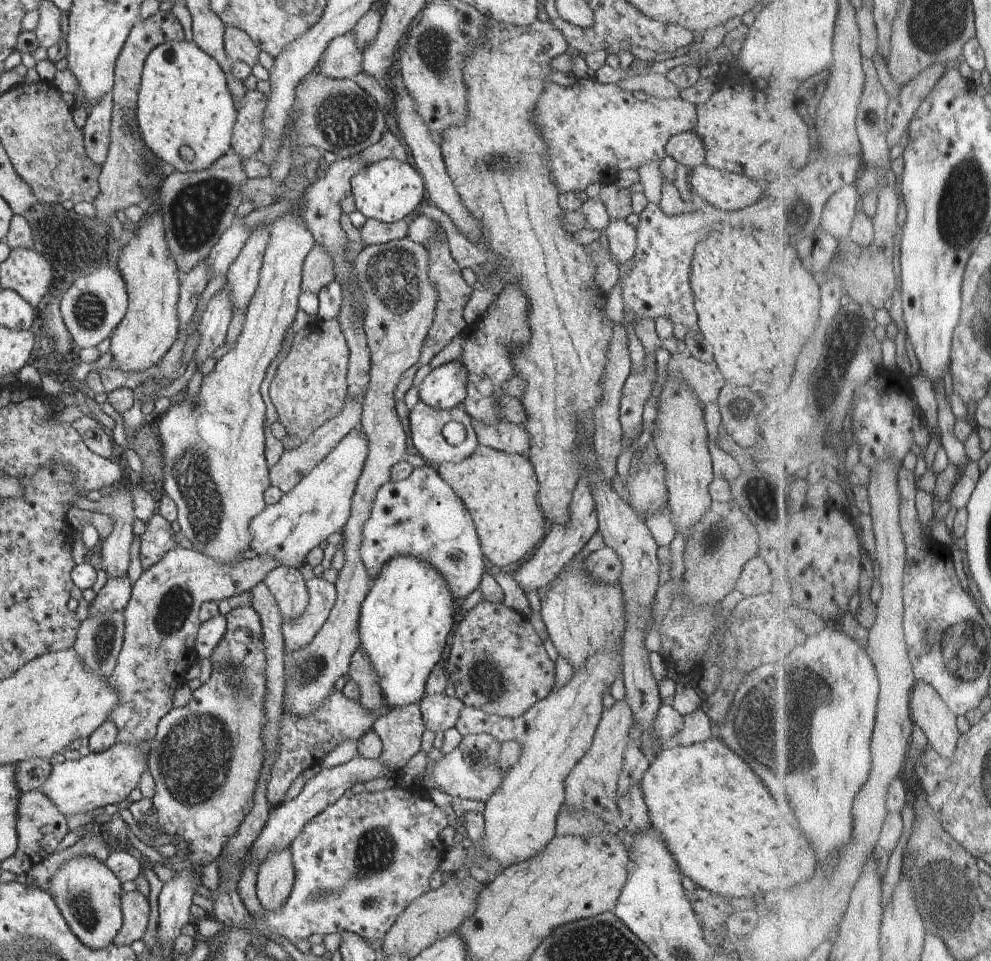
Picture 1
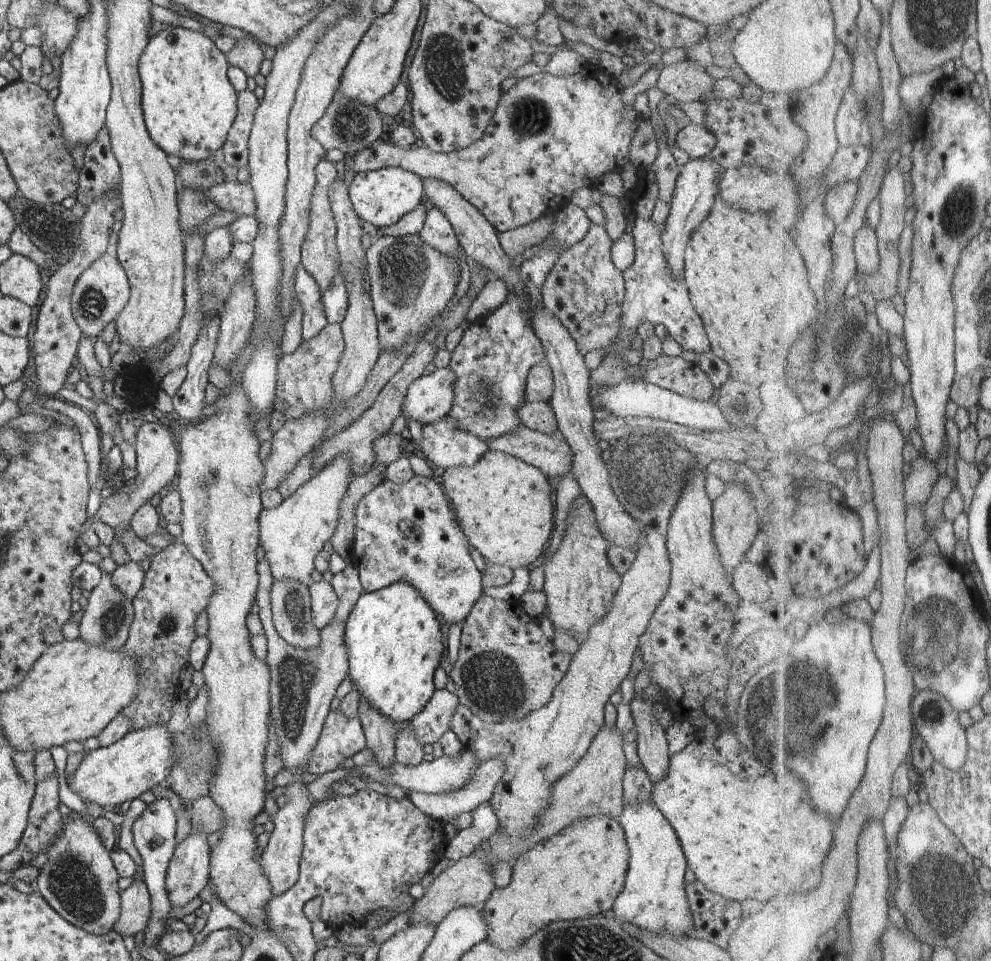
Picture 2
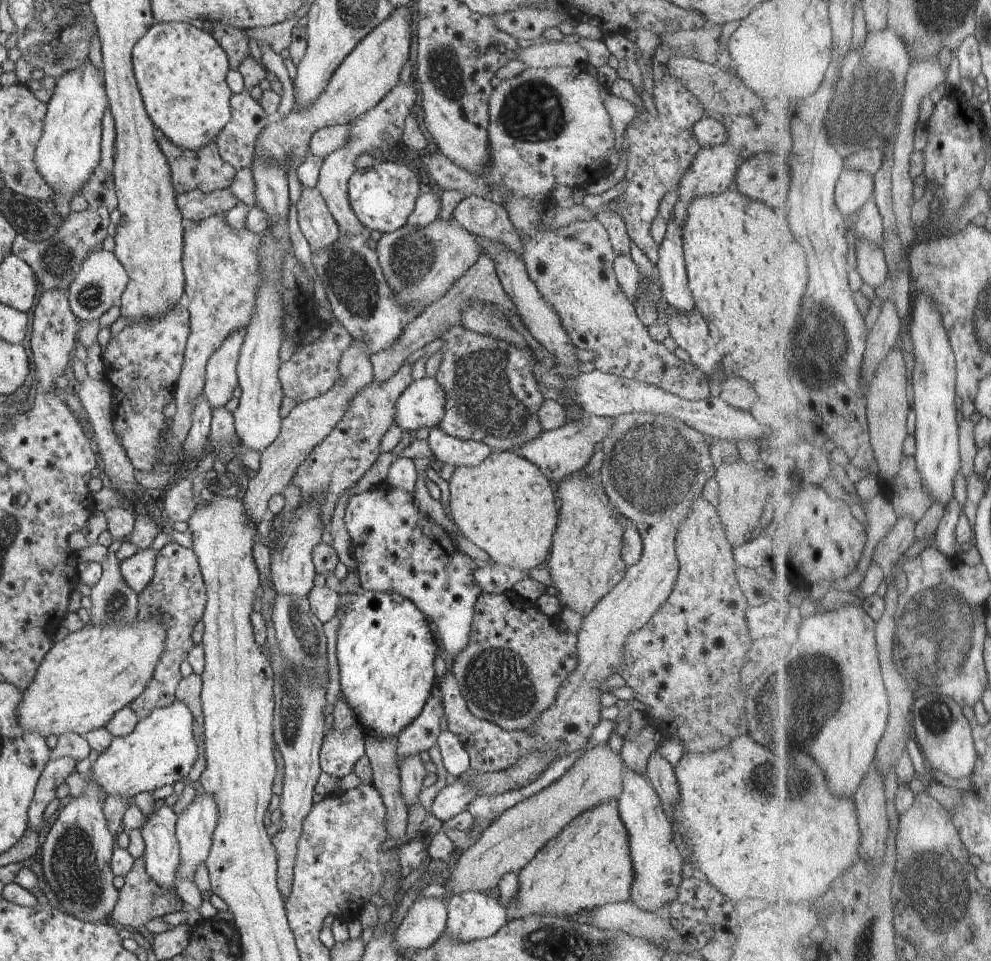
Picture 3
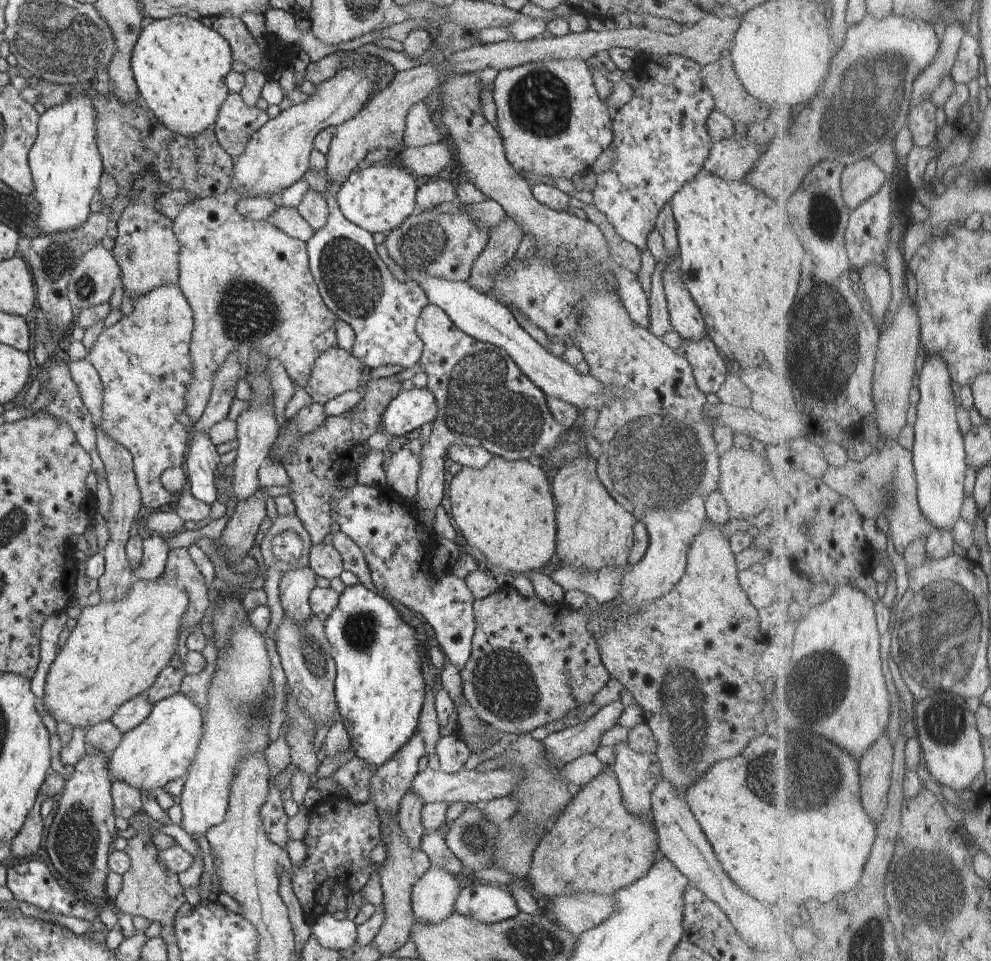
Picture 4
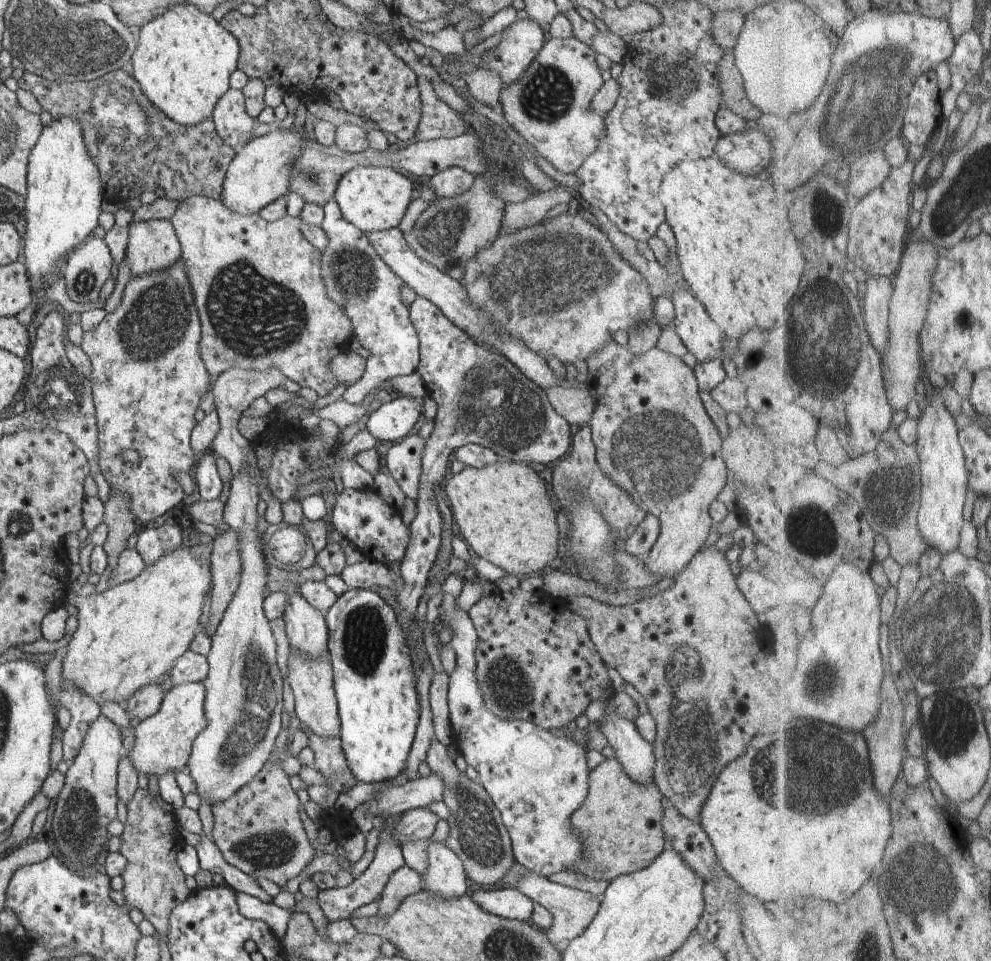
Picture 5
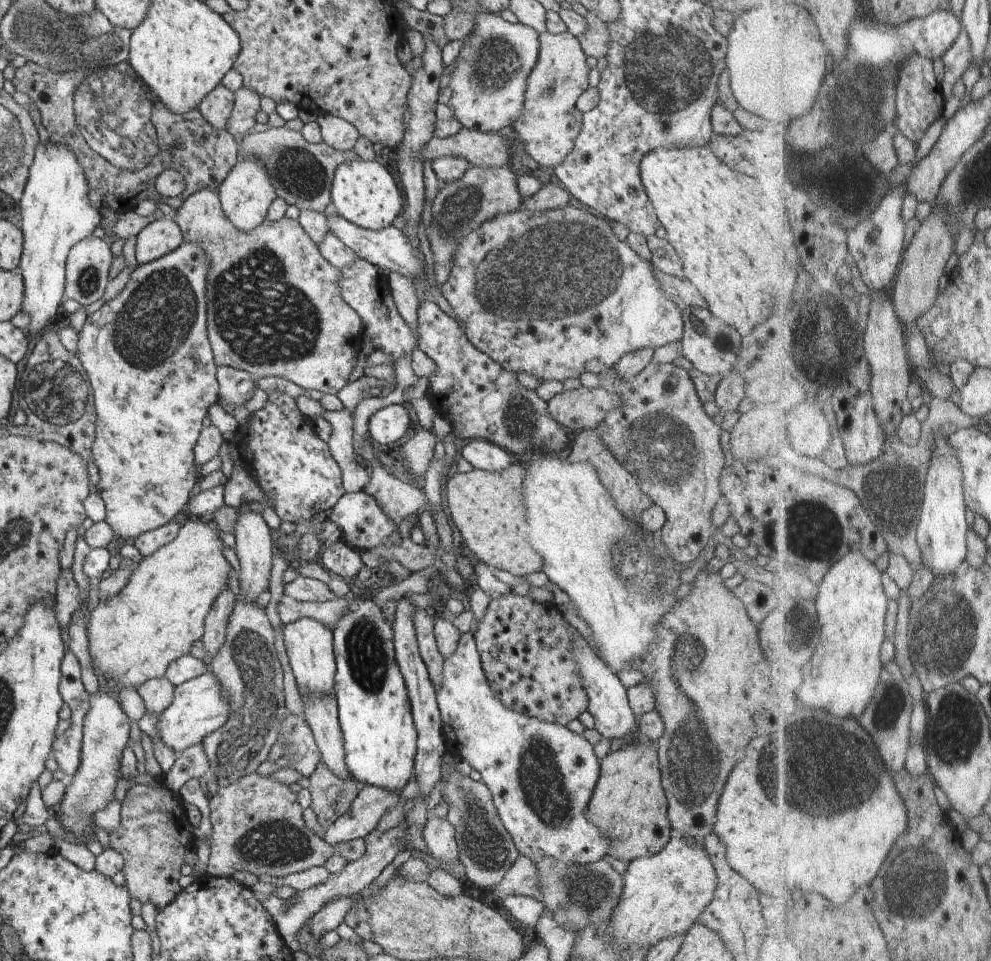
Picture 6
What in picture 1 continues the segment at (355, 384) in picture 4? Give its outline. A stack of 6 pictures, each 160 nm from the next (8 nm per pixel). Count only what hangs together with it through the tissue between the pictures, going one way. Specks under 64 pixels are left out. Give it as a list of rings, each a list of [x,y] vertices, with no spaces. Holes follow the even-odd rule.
[[[313,318],[292,336],[290,349],[278,362],[274,375],[268,384],[268,397],[274,406],[276,418],[286,430],[287,435],[306,441],[314,430],[325,421],[333,418],[344,405],[346,399],[346,368],[348,365],[348,348],[340,331],[337,319],[323,320]]]

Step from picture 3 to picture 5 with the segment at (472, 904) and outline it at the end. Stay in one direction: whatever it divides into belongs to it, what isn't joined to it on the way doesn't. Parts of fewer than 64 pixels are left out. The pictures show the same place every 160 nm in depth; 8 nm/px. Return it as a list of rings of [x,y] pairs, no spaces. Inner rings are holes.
[[[513,886],[475,890],[470,899],[485,912],[504,919],[525,922],[532,915],[532,900]]]

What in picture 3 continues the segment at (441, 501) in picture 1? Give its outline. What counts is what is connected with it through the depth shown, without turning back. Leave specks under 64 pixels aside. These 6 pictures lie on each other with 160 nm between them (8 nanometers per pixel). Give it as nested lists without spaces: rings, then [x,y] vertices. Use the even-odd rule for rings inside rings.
[[[385,480],[373,490],[351,495],[344,509],[343,524],[350,536],[350,544],[356,561],[356,575],[364,591],[397,593],[409,599],[437,628],[439,642],[448,660],[461,652],[467,644],[474,602],[481,594],[475,582],[472,559],[459,551],[454,541],[431,517],[421,513],[413,503],[413,492],[393,488]]]

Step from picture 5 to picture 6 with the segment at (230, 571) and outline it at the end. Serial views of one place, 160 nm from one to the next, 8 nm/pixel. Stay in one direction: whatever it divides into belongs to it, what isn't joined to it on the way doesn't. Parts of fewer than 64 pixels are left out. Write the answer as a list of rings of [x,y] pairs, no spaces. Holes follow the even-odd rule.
[[[225,588],[217,594],[217,598],[213,600],[209,612],[204,619],[204,630],[200,639],[201,646],[205,650],[201,662],[209,668],[213,656],[217,654],[217,650],[221,648],[221,644],[225,640],[225,626],[231,610],[233,610],[235,598],[231,589]]]

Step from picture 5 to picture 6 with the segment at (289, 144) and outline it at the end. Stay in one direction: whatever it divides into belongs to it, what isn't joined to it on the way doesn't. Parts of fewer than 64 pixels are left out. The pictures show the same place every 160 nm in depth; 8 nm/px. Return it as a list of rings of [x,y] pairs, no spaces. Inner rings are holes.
[[[255,156],[239,157],[233,168],[226,174],[225,180],[218,186],[217,192],[221,214],[239,232],[251,232],[253,228],[257,228],[266,219],[267,208],[276,198],[269,176],[263,164]]]

